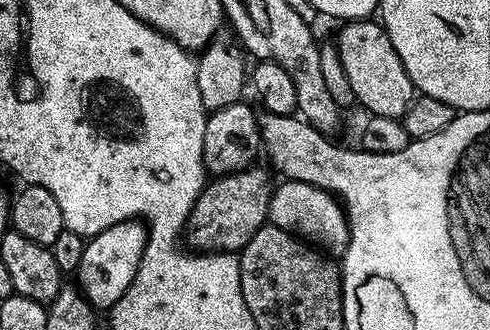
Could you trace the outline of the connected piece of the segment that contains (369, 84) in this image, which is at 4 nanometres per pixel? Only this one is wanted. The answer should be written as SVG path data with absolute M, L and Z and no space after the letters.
M374 19L356 20L342 25L337 39L339 57L355 100L368 108L370 115L399 118L412 103L413 85L401 58L391 45L390 38Z

